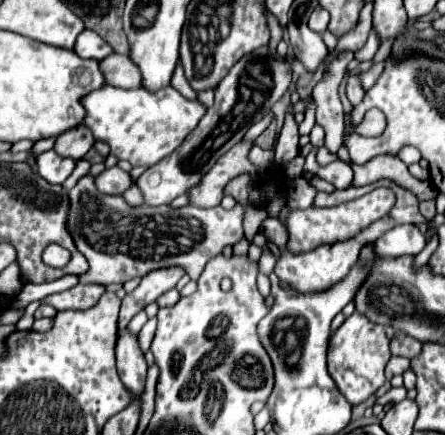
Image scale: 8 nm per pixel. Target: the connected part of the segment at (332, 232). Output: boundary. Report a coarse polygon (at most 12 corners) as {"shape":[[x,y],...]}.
{"shape":[[379,187],[337,207],[283,207],[289,251],[357,235],[393,207]]}

